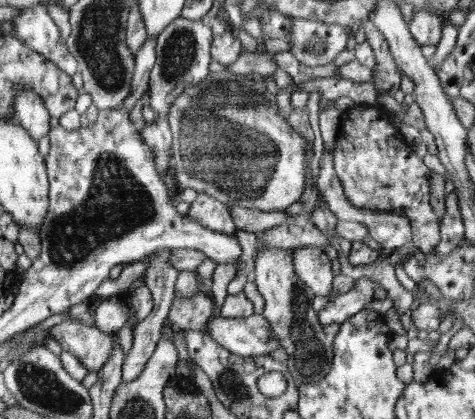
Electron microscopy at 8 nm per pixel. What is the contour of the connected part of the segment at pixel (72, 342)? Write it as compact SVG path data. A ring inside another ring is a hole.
M64 322L48 329L52 338L82 362L88 373L100 371L113 353L113 338L108 331L79 323Z

